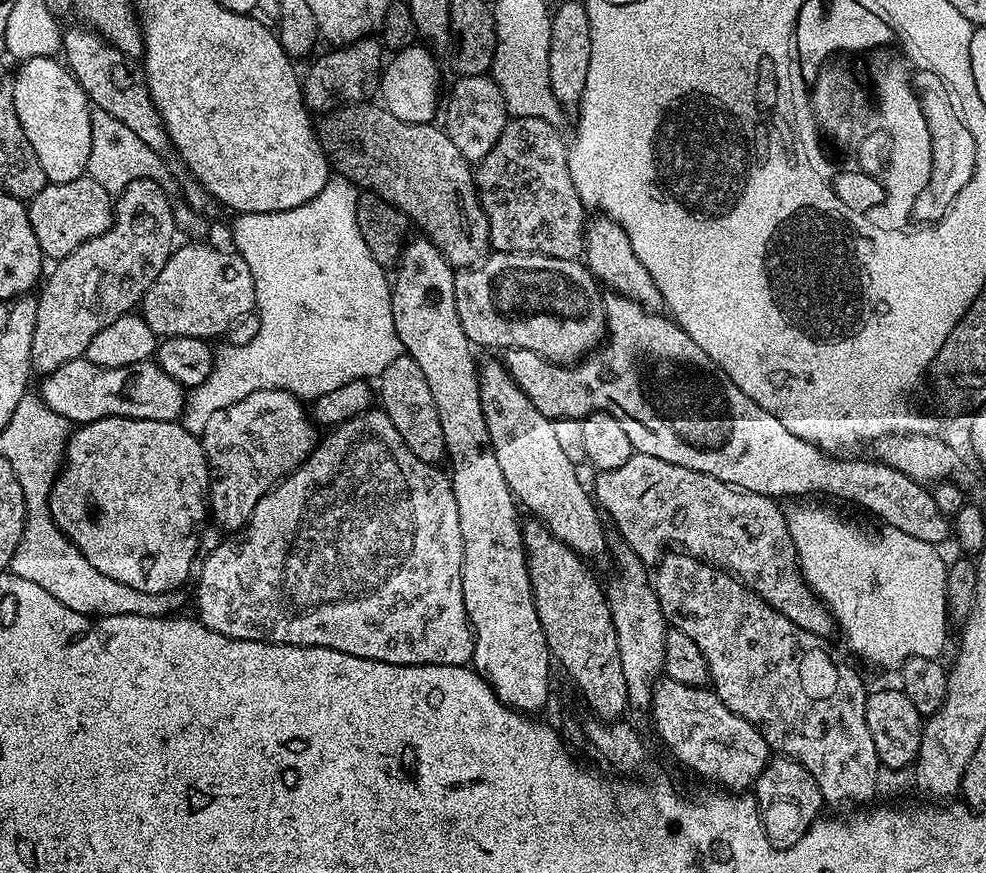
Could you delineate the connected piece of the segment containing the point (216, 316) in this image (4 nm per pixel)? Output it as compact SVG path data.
M188 242L173 251L158 278L144 291L139 315L158 338L166 336L223 337L236 319L257 307L250 266L235 250L223 252L204 242Z

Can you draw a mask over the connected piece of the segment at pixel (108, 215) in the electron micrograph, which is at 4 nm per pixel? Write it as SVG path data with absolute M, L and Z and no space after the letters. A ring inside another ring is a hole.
M85 174L74 178L74 182L45 184L39 194L27 201L27 205L34 238L38 238L38 246L45 257L55 262L82 246L82 242L98 238L98 234L111 226L114 196L102 186L98 186L92 176Z

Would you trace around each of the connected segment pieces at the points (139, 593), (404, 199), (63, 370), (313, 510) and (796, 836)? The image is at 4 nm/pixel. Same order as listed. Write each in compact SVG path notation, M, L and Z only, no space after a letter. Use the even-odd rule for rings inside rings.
M59 530L51 531L24 531L22 542L18 542L18 550L14 550L10 571L18 578L26 578L26 582L35 582L37 586L42 586L42 590L54 594L58 602L70 606L70 610L93 618L101 616L158 618L179 613L183 609L180 608L184 604L183 591L146 594L142 590L122 586L114 582L114 578L106 578L106 574L94 570L94 566L86 562L86 554L82 554L82 550L78 550L78 546L74 546L74 542L70 542L66 534L62 534Z
M352 102L347 106L337 107L335 110L329 111L323 117L324 120L319 121L318 135L320 137L320 145L328 158L329 165L339 175L343 176L357 189L364 192L373 192L375 196L381 196L386 202L393 204L398 210L402 210L402 214L407 216L413 225L420 227L419 231L428 237L428 240L436 247L440 253L446 258L446 262L451 264L453 269L471 268L473 264L479 264L485 256L489 255L490 245L488 243L488 219L480 205L480 199L476 193L476 178L474 175L473 165L466 159L462 158L462 154L458 154L458 146L454 146L454 142L450 142L450 138L445 134L443 127L431 124L415 124L414 122L402 122L402 118L394 118L394 114L390 114L388 109L376 102Z
M81 358L58 366L58 370L47 373L41 380L44 381L38 389L40 399L54 414L62 414L62 418L76 426L111 416L176 422L184 415L185 388L165 374L152 358L117 368L98 366Z
M373 406L368 411L358 414L354 418L350 418L346 422L335 425L331 429L332 432L328 437L321 439L316 445L316 449L304 459L304 463L284 477L280 483L276 484L264 497L258 502L258 506L254 506L254 514L248 523L244 525L242 531L235 538L224 538L220 545L209 554L204 560L204 565L199 565L196 580L196 608L200 623L205 624L210 630L214 630L218 634L226 634L235 640L261 640L267 644L297 644L303 648L329 648L330 650L338 650L342 654L354 654L358 658L370 658L378 662L386 662L387 664L441 664L442 666L458 666L459 664L467 665L474 654L474 633L472 632L472 624L468 620L466 614L466 602L462 598L462 558L464 551L462 550L462 530L458 526L458 502L454 502L454 490L452 489L451 479L447 475L444 476L441 470L435 464L427 464L422 462L410 450L410 446L406 446L406 442L402 438L402 434L398 434L398 430L394 430L394 422L390 422L390 418L379 407Z
M779 754L769 759L754 785L754 804L760 814L760 825L766 830L766 838L775 848L789 848L798 843L810 830L815 820L821 819L820 807L825 807L824 795L818 790L818 782L797 762Z

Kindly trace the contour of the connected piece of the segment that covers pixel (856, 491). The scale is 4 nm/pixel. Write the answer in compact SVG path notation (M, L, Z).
M615 294L604 296L604 306L608 314L606 343L571 366L552 364L534 354L534 350L509 348L503 353L502 363L522 394L526 394L526 398L530 398L530 402L534 402L534 406L538 406L549 420L583 420L592 412L605 412L622 425L622 430L626 430L633 453L650 454L650 458L662 458L662 462L710 474L710 478L718 478L718 482L763 496L781 498L825 492L828 496L861 504L887 527L902 530L902 534L910 534L910 538L922 538L922 542L937 546L949 539L949 517L938 510L925 485L914 482L914 478L902 474L902 470L880 463L879 459L840 460L844 458L823 452L817 444L798 438L798 434L790 434L777 416L762 410L758 402L742 394L742 390L738 390L738 386L734 386L728 375L709 358L706 350L702 350L702 346L698 346L698 342L694 342L694 338L690 338L690 334L667 315L659 316L659 311L649 310L643 304Z

